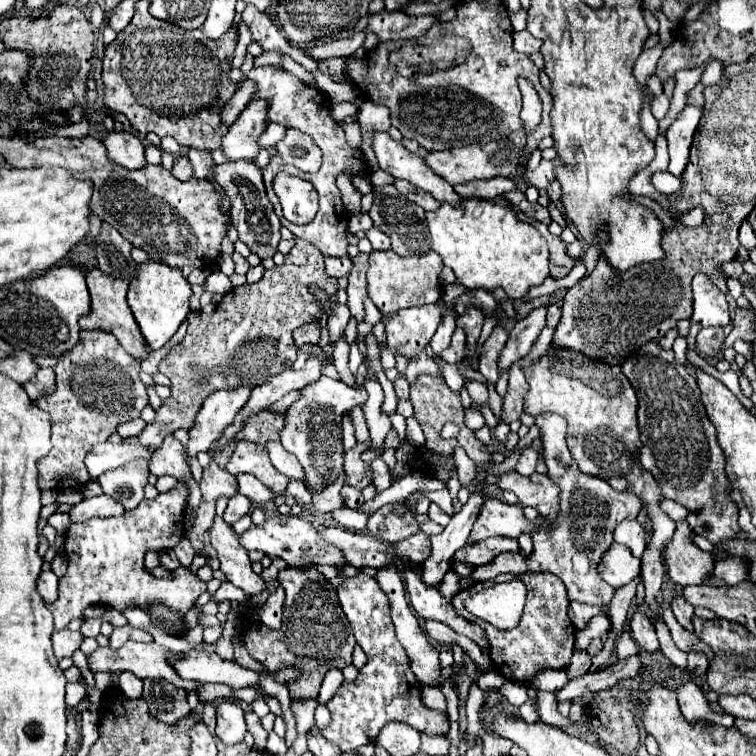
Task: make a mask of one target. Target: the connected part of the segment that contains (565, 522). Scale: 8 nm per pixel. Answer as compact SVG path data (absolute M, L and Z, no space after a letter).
M543 414L535 418L537 428L541 430L543 458L547 464L547 476L561 488L561 510L557 520L547 528L539 526L539 532L533 536L533 554L527 560L531 572L551 572L567 586L567 598L571 602L581 602L589 606L611 606L615 588L607 586L599 578L597 566L601 554L609 550L613 542L613 530L619 522L637 518L641 510L641 500L635 494L615 492L601 478L583 474L575 468L575 460L569 454L565 444L567 422L559 414Z

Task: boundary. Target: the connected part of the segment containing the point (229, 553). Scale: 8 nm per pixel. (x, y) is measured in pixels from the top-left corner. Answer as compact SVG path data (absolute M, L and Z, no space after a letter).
M221 496L216 501L216 512L213 526L209 528L211 546L217 550L217 558L221 562L221 570L227 574L229 582L245 590L249 596L263 592L263 578L251 570L251 560L247 550L239 546L239 536L231 524L223 522L223 513L226 509L228 498Z

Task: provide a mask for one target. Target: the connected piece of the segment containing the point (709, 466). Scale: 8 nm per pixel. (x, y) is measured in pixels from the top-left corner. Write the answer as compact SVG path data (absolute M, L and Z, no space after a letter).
M649 342L639 350L639 358L627 360L621 370L633 384L639 396L639 430L641 430L641 464L651 472L663 496L683 504L689 510L689 526L709 542L719 544L727 538L737 538L737 506L727 498L729 480L725 476L723 450L717 444L715 426L709 422L697 380L679 364L673 352L661 350L657 342Z

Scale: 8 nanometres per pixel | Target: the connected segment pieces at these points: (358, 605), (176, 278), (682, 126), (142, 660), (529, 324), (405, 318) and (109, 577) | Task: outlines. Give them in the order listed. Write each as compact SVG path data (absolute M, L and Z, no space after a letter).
M367 574L347 578L337 588L339 604L345 616L351 622L357 644L367 654L367 664L359 670L359 676L353 682L343 682L335 696L327 702L331 712L331 722L323 730L323 736L335 742L341 752L355 750L363 744L375 742L379 730L387 722L405 722L421 734L429 736L447 736L449 734L449 716L445 712L427 708L421 700L421 682L411 670L411 660L405 648L395 638L395 628L391 622L389 598L381 590L379 582Z
M149 260L149 262L137 266L137 274L135 274L133 282L129 284L127 302L135 314L135 320L141 328L143 338L147 340L151 350L159 350L183 324L183 320L191 312L191 308L189 308L191 296L193 296L193 288L187 282L187 278L181 274L181 270L171 268L163 262L155 262L155 260Z
M687 104L685 110L677 116L677 120L667 130L667 144L669 144L669 158L671 158L669 172L673 176L681 176L681 172L687 166L689 146L701 116L703 116L703 108Z
M127 642L123 644L119 650L111 650L107 648L97 648L91 656L89 656L89 668L93 672L133 672L137 678L163 678L167 682L171 682L177 688L183 688L187 692L197 692L203 682L183 682L183 678L179 678L179 674L175 674L175 670L171 670L171 666L167 666L167 654L175 654L175 658L179 658L179 652L175 650L167 650L165 646L159 644L141 644L141 642Z
M541 306L541 308L535 308L521 322L515 322L515 326L509 332L509 340L501 352L501 360L499 360L501 368L509 368L513 362L517 362L529 352L531 344L545 328L545 316L547 316L547 308Z
M427 304L401 310L391 318L383 316L381 320L385 322L389 350L413 360L417 354L425 352L425 346L443 320L443 310L437 304Z
M179 482L177 488L159 494L155 500L143 500L137 508L125 512L121 518L93 518L89 522L73 522L65 534L65 556L69 562L67 574L59 580L59 598L49 604L49 610L53 614L55 630L65 629L72 620L81 618L81 610L93 604L105 604L109 608L115 608L119 612L127 608L141 608L149 614L151 622L159 626L161 630L167 632L167 620L157 618L151 614L153 604L161 604L167 610L171 610L177 618L183 618L189 608L193 606L195 598L207 590L207 584L196 574L193 574L190 568L184 571L176 571L176 577L171 580L162 580L155 578L145 570L145 554L147 552L163 552L169 548L175 548L177 542L185 536L185 524L183 524L183 514L189 504L189 488L185 482Z

